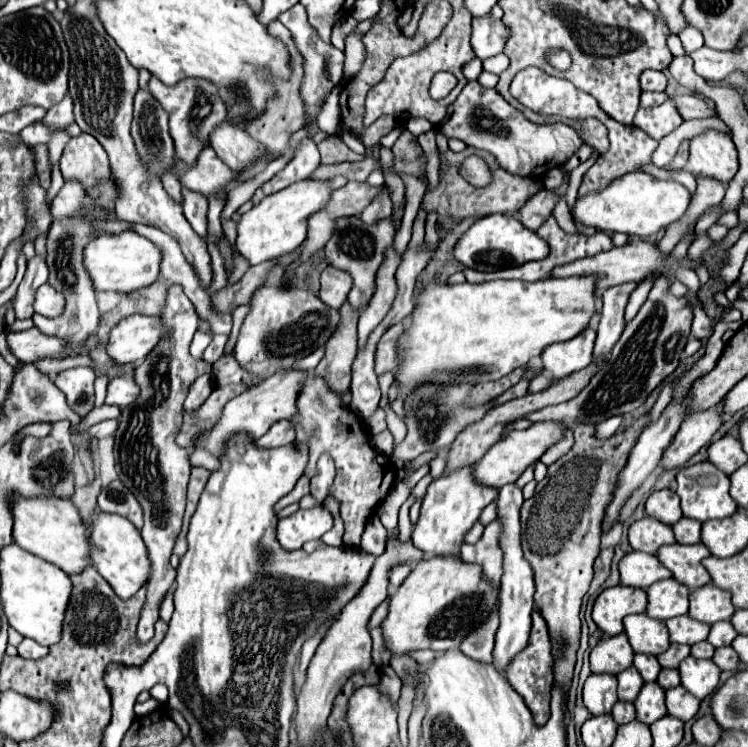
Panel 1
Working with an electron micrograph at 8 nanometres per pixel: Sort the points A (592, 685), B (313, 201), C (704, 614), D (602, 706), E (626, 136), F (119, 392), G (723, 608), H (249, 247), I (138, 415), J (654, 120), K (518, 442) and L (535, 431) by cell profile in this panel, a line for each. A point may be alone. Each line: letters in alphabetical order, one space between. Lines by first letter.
A D
B H
C G
E
F
I
J
K L

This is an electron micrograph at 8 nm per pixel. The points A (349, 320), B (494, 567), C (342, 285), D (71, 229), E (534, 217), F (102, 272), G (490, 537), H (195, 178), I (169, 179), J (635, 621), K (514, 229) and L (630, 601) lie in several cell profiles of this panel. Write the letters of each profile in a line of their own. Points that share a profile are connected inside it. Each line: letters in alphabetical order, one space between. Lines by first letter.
A
B G
C
D
E
F
H
I
J
K
L

